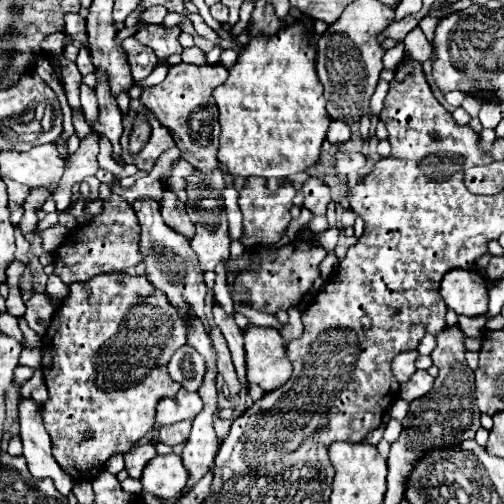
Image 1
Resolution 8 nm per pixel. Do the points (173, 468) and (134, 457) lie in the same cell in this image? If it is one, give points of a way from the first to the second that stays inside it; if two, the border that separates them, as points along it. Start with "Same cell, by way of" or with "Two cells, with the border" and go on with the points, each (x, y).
Two cells, with the border (140, 479), (142, 477), (144, 468), (148, 465), (148, 462), (150, 462), (150, 460), (152, 460), (152, 458), (155, 458), (157, 455)

